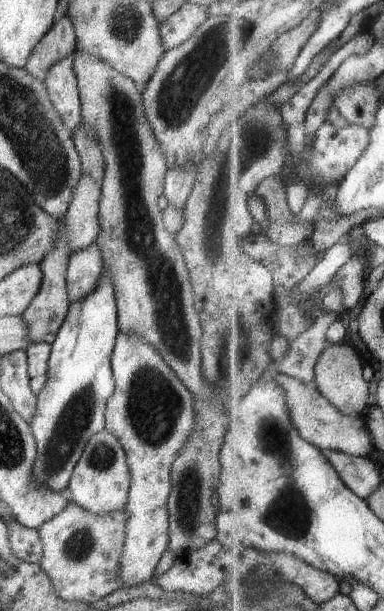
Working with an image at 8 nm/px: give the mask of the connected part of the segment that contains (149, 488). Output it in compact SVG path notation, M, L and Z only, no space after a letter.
M123 331L117 334L111 367L116 388L106 405L105 428L121 444L130 473L128 500L124 507L128 520L124 527L124 546L118 561L117 575L123 587L135 587L153 580L155 569L169 547L170 521L167 502L171 489L170 469L184 441L192 433L194 403L193 396L170 365L139 335L130 335Z

